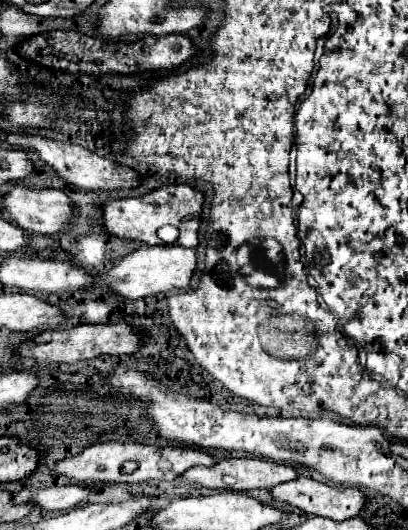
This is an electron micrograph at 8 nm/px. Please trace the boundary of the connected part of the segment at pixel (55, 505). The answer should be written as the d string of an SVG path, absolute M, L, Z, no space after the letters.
M76 484L52 486L52 488L38 490L36 498L30 500L30 504L36 504L38 508L44 508L44 510L72 510L80 502L84 502L88 494L90 494L90 488L86 486L76 486Z

